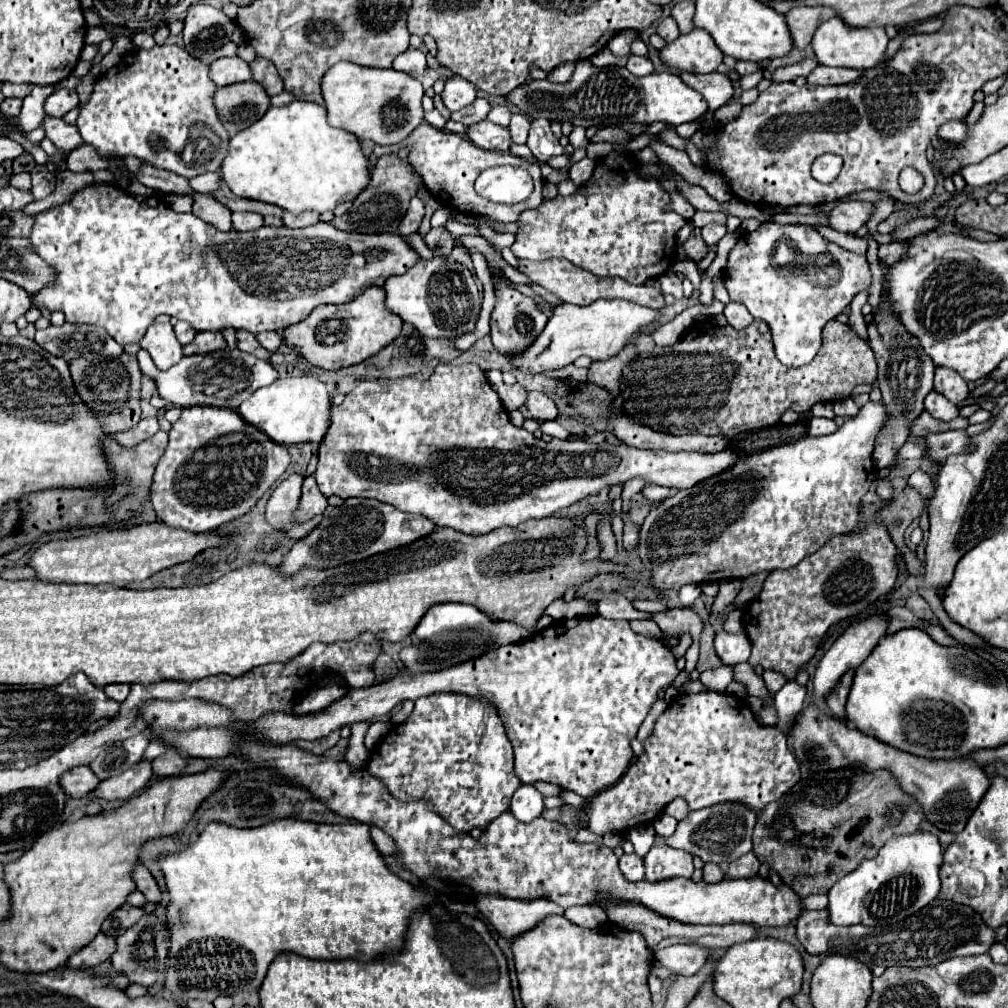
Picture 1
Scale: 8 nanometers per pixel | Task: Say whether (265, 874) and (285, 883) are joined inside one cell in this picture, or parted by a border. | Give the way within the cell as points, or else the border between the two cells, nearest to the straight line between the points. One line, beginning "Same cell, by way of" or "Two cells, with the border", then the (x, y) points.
Same cell, by way of (285, 887)

